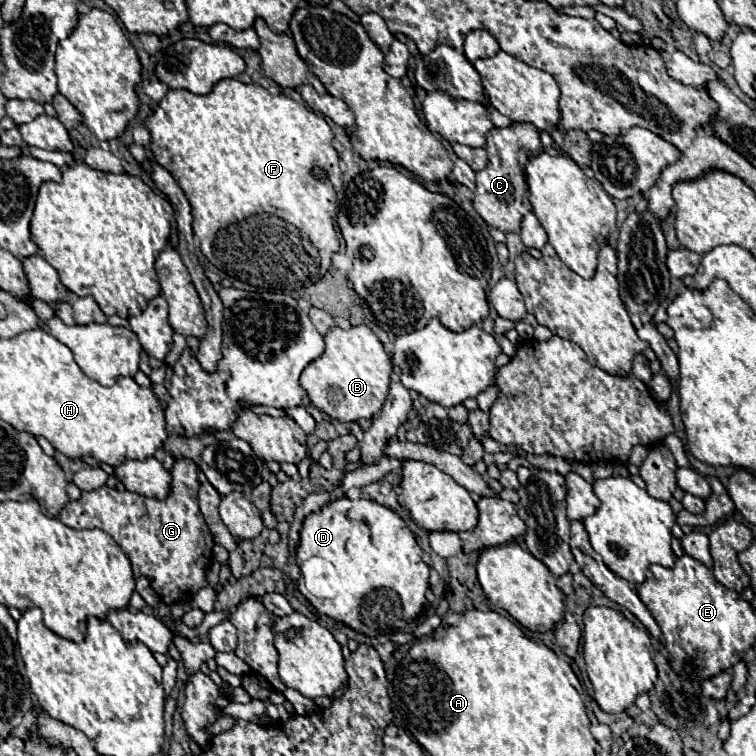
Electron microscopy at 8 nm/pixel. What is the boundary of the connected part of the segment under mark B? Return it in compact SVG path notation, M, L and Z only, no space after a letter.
M364 324L342 330L334 326L326 336L326 350L320 358L310 362L302 374L300 384L306 388L310 402L340 422L370 420L380 412L390 384L392 360L378 336Z

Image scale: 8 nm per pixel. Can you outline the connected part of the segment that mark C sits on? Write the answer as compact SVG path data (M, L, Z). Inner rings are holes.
M512 122L506 128L492 128L486 134L488 166L476 174L476 196L474 208L486 224L496 226L502 232L518 232L522 216L530 210L526 200L526 178L524 164L532 154L542 152L542 142L536 126L530 122Z

